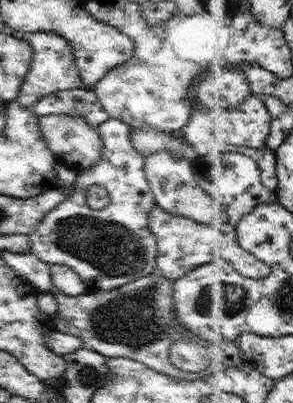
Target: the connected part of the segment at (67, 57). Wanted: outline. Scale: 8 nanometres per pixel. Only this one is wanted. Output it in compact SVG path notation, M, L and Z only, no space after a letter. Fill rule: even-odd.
M52 30L24 32L20 40L26 41L33 52L30 71L26 74L17 97L22 106L31 109L36 101L50 93L58 92L58 90L84 88L84 80L78 73L73 48L62 35Z

